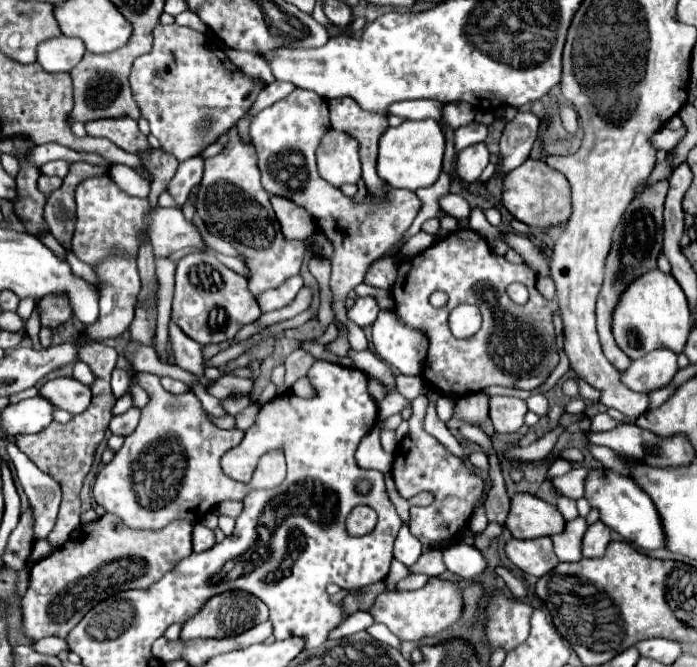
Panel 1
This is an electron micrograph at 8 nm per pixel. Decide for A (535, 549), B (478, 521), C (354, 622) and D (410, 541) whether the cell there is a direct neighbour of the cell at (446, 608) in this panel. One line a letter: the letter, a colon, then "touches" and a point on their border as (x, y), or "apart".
A: apart
B: apart
C: touches (371, 615)
D: apart

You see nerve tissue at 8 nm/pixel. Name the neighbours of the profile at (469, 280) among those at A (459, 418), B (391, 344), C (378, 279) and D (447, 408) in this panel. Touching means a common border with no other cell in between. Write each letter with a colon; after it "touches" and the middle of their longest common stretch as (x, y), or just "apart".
A: touches (468, 394)
B: touches (418, 333)
C: touches (396, 275)
D: touches (448, 395)

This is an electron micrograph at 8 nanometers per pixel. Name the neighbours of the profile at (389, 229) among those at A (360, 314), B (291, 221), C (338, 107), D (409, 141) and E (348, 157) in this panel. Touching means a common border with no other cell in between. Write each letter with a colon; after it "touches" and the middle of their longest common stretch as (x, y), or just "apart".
A: touches (352, 320)
B: touches (297, 206)
C: touches (376, 197)
D: touches (401, 188)
E: touches (317, 167)

